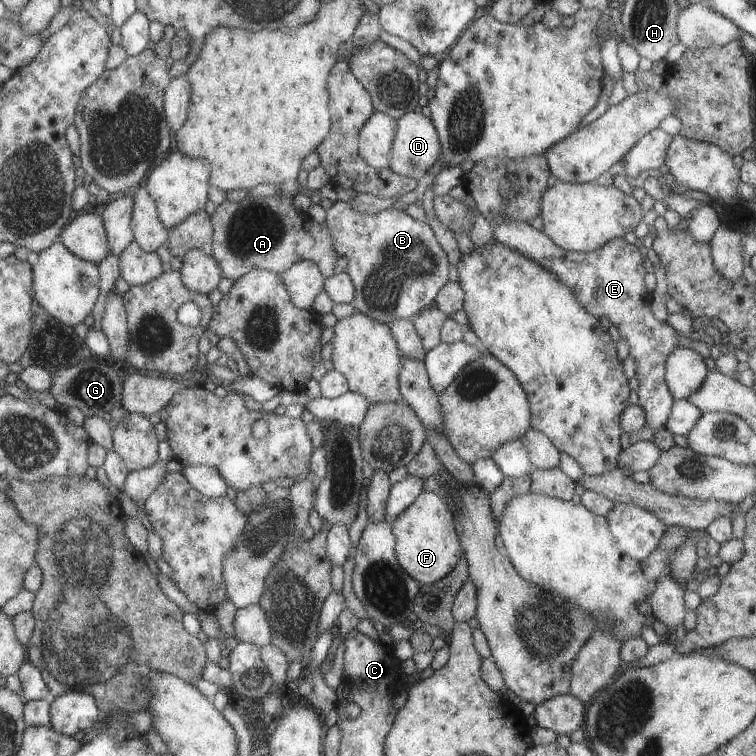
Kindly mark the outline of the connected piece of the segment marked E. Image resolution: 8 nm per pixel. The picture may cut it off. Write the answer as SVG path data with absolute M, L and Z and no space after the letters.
M500 218L491 227L496 241L520 252L522 256L528 256L528 260L536 260L542 268L548 268L548 272L552 272L564 286L572 288L576 300L592 316L605 319L608 324L618 328L619 336L628 342L629 354L637 364L636 373L640 382L638 404L646 412L646 426L654 432L666 427L676 399L667 385L667 359L672 350L678 348L682 334L652 314L652 294L644 284L646 270L642 266L638 247L628 244L624 238L614 238L592 252L568 251L560 248L547 233L533 228L530 223Z

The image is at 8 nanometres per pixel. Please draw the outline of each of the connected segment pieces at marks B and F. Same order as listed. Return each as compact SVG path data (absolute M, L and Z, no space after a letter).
M336 201L327 210L324 224L328 224L328 230L332 233L332 246L336 254L348 261L346 272L355 286L355 297L351 304L357 312L370 316L376 322L392 325L394 320L414 317L420 311L434 306L440 290L448 282L450 262L444 248L436 242L434 230L426 221L414 219L394 206L370 214L358 212L350 201Z
M422 491L418 498L391 524L396 538L396 556L403 568L419 581L420 586L434 584L450 574L460 560L460 542L455 518L443 497Z

